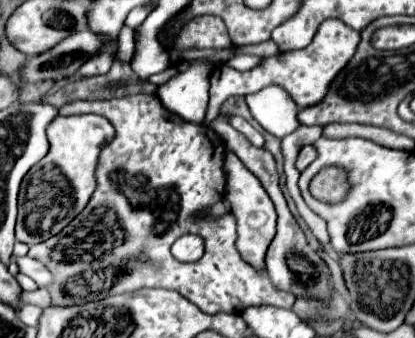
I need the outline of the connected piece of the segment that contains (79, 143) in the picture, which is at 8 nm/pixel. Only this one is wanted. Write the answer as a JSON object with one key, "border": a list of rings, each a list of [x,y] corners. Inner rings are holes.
{"border":[[[58,115],[58,117],[56,117],[56,119],[54,119],[54,121],[50,123],[50,125],[48,125],[48,141],[50,141],[50,151],[48,151],[48,155],[46,155],[46,157],[42,159],[42,161],[38,161],[38,163],[36,163],[36,165],[34,165],[34,167],[30,169],[30,173],[28,173],[28,175],[24,177],[24,181],[22,181],[22,187],[20,187],[20,195],[18,195],[18,221],[16,221],[16,239],[18,239],[18,241],[22,241],[22,243],[28,243],[28,245],[34,245],[34,243],[40,243],[40,241],[44,241],[44,239],[50,239],[52,235],[56,235],[56,233],[60,233],[60,231],[62,231],[62,229],[64,229],[64,227],[66,227],[66,225],[68,225],[68,223],[70,223],[70,221],[72,221],[72,219],[74,219],[74,217],[76,217],[76,215],[78,215],[78,213],[80,213],[80,211],[82,211],[82,209],[86,207],[86,203],[88,203],[88,199],[90,199],[90,195],[92,195],[92,191],[96,189],[96,181],[94,181],[94,169],[96,169],[96,161],[98,161],[98,153],[100,153],[100,149],[102,149],[102,147],[104,147],[104,145],[106,145],[106,143],[108,143],[108,141],[110,141],[112,137],[114,137],[114,127],[110,125],[110,121],[108,121],[108,119],[104,119],[104,117],[100,117],[100,115],[70,115],[70,117],[64,117],[64,115]],[[44,165],[54,165],[54,167],[58,167],[58,169],[60,169],[60,173],[62,173],[62,175],[66,177],[66,181],[68,181],[70,185],[54,185],[54,183],[50,181],[52,177],[42,177],[42,173],[40,173],[40,169],[42,169]]]}

